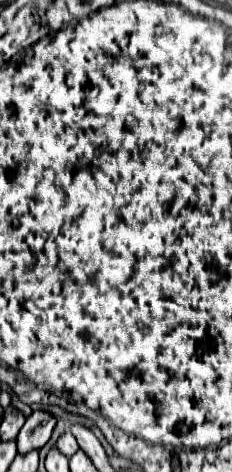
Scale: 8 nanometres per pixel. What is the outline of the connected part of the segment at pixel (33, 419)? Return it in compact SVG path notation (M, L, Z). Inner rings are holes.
M42 410L32 412L18 434L18 440L16 440L18 454L28 454L32 450L40 450L50 440L54 424L56 424L56 418L52 414L42 412Z

